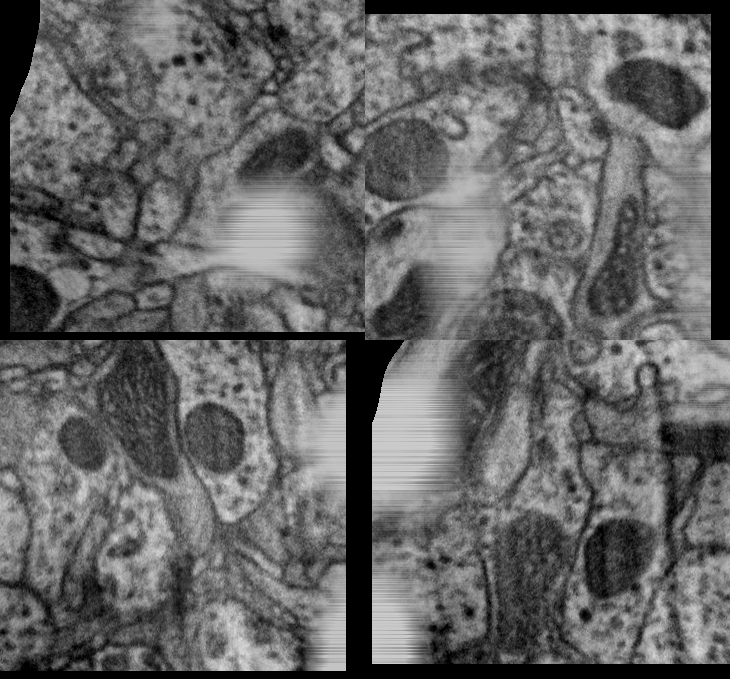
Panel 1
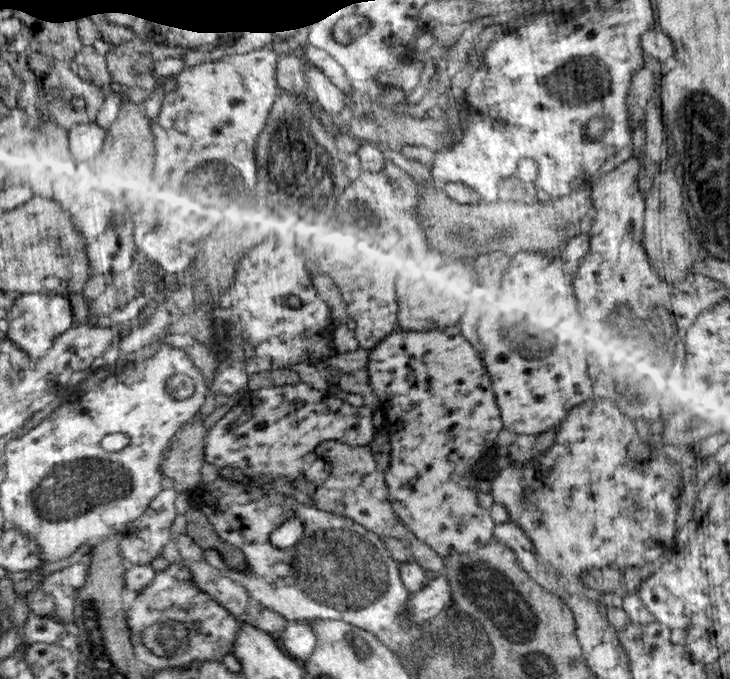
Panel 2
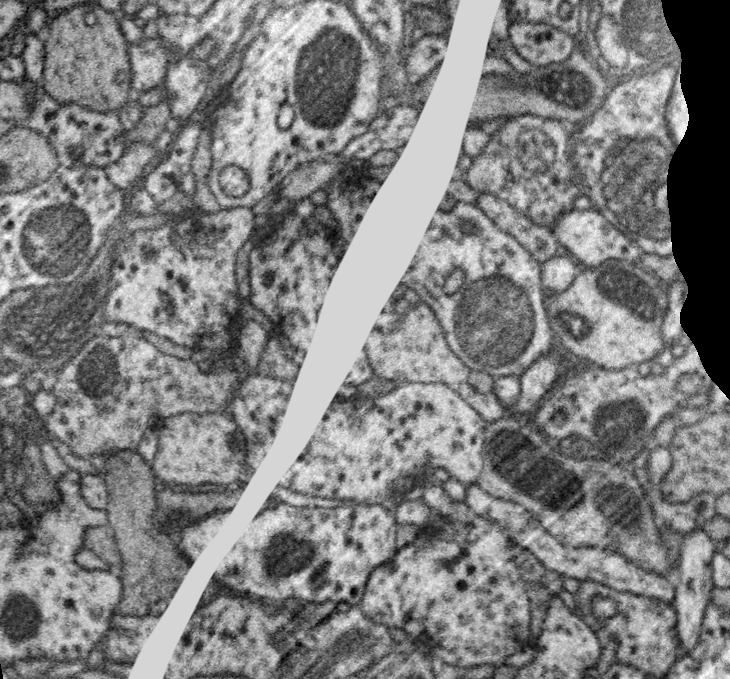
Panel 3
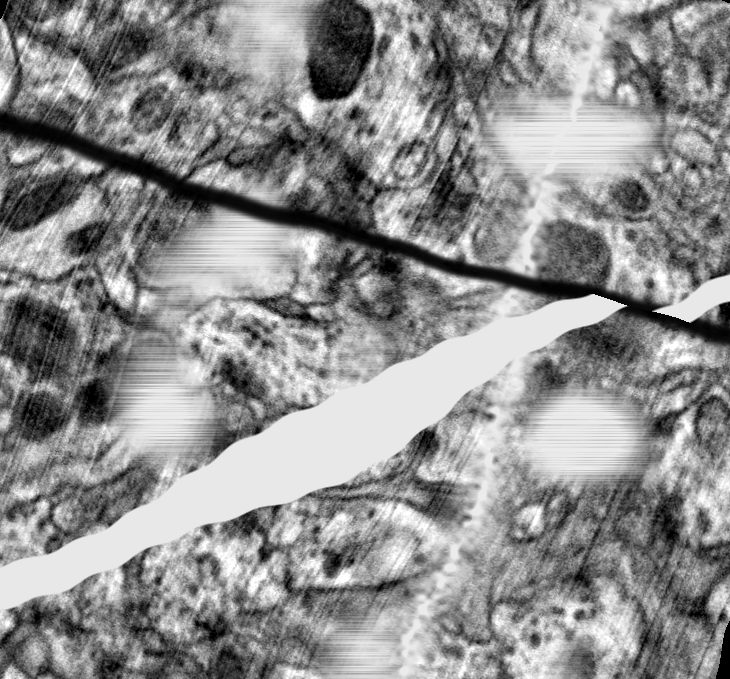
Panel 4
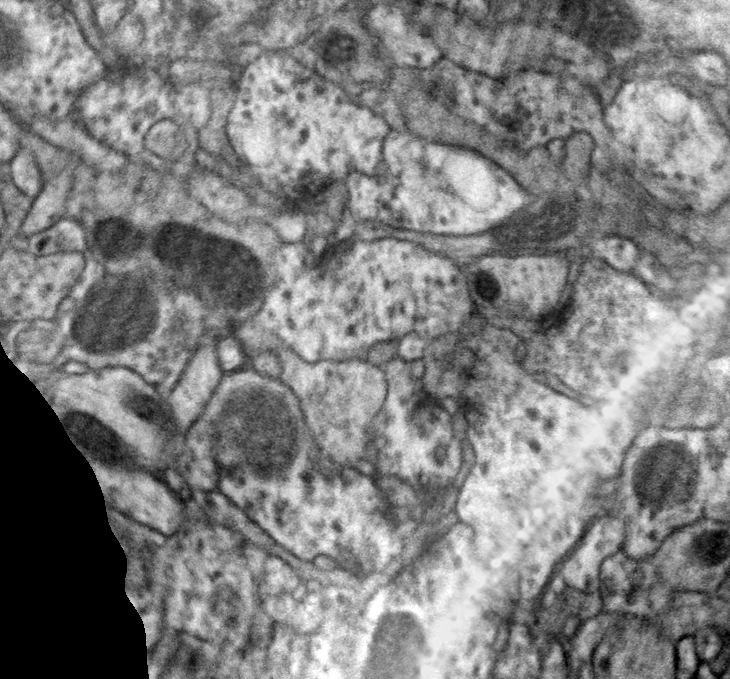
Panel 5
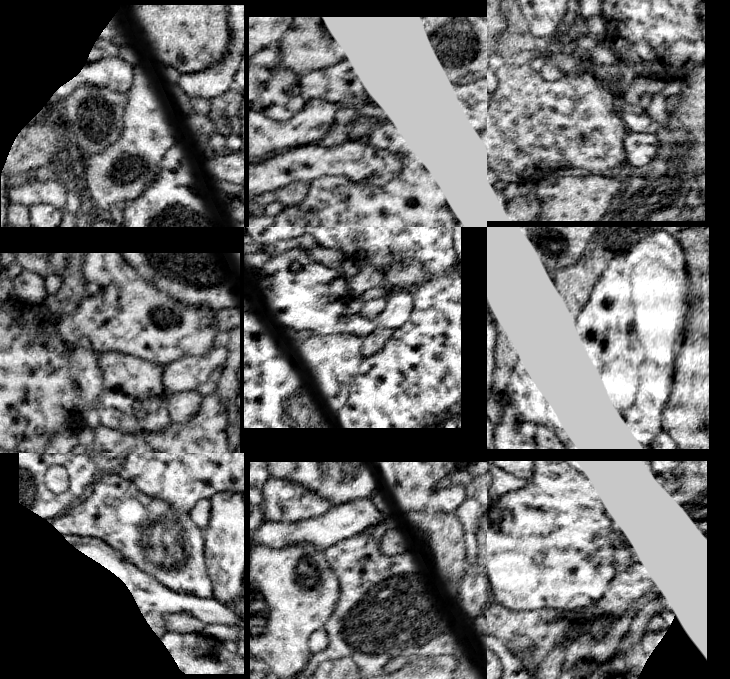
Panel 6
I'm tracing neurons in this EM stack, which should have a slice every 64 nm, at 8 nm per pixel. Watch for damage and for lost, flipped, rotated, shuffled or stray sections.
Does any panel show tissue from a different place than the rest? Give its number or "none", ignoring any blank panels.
none

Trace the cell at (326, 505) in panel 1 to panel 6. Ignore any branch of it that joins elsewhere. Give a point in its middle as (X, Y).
(175, 20)

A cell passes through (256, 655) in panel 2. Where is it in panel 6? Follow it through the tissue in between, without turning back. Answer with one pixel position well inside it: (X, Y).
(232, 538)

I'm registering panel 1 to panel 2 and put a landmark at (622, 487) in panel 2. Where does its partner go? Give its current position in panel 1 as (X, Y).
(148, 49)

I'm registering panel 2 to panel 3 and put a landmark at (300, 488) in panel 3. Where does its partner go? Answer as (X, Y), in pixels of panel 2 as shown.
(469, 355)

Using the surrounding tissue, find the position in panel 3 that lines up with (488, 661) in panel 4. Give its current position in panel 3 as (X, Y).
(118, 633)

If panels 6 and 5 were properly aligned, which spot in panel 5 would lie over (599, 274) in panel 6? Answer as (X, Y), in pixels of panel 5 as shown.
(470, 235)

